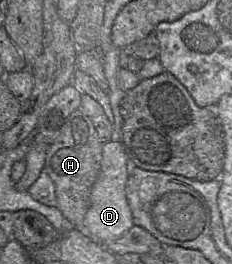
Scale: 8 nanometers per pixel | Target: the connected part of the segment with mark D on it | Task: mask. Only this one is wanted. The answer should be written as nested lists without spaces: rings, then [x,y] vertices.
[[[110,140],[103,143],[101,171],[91,190],[89,208],[81,229],[102,245],[112,243],[134,225],[125,190],[128,178],[127,159],[122,142]]]

